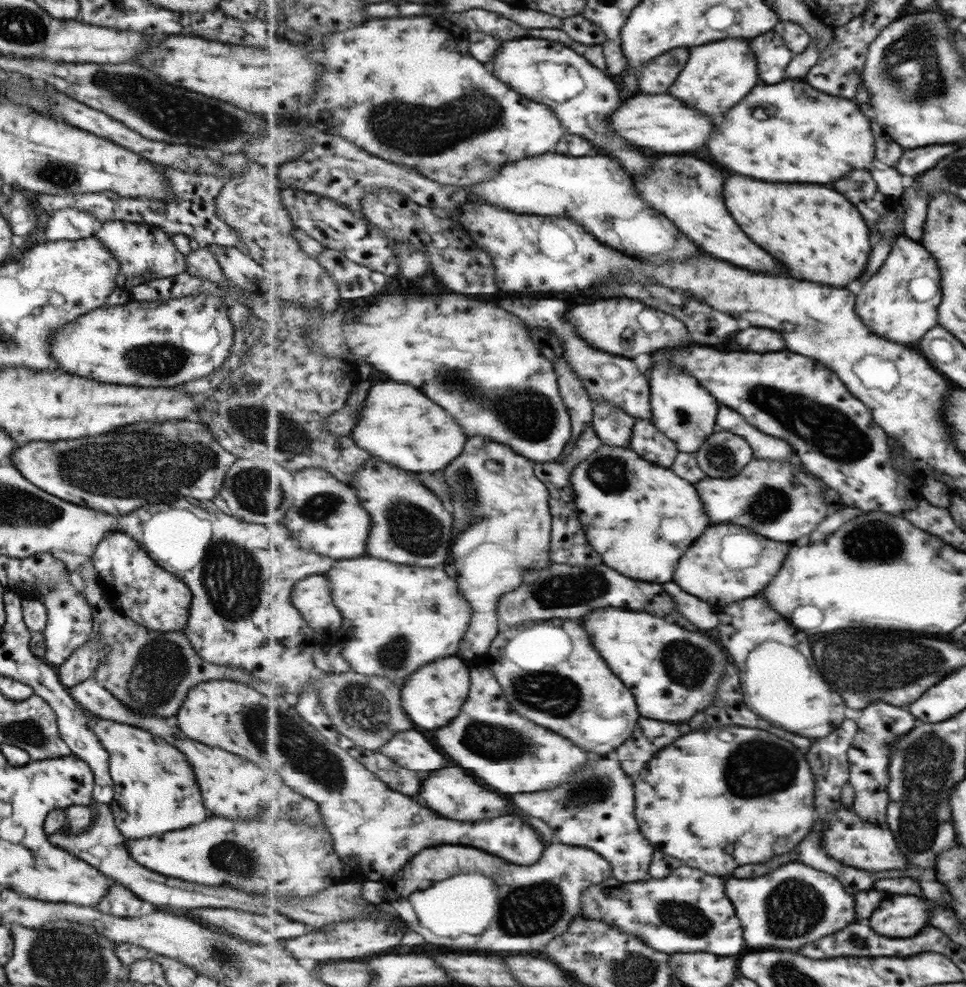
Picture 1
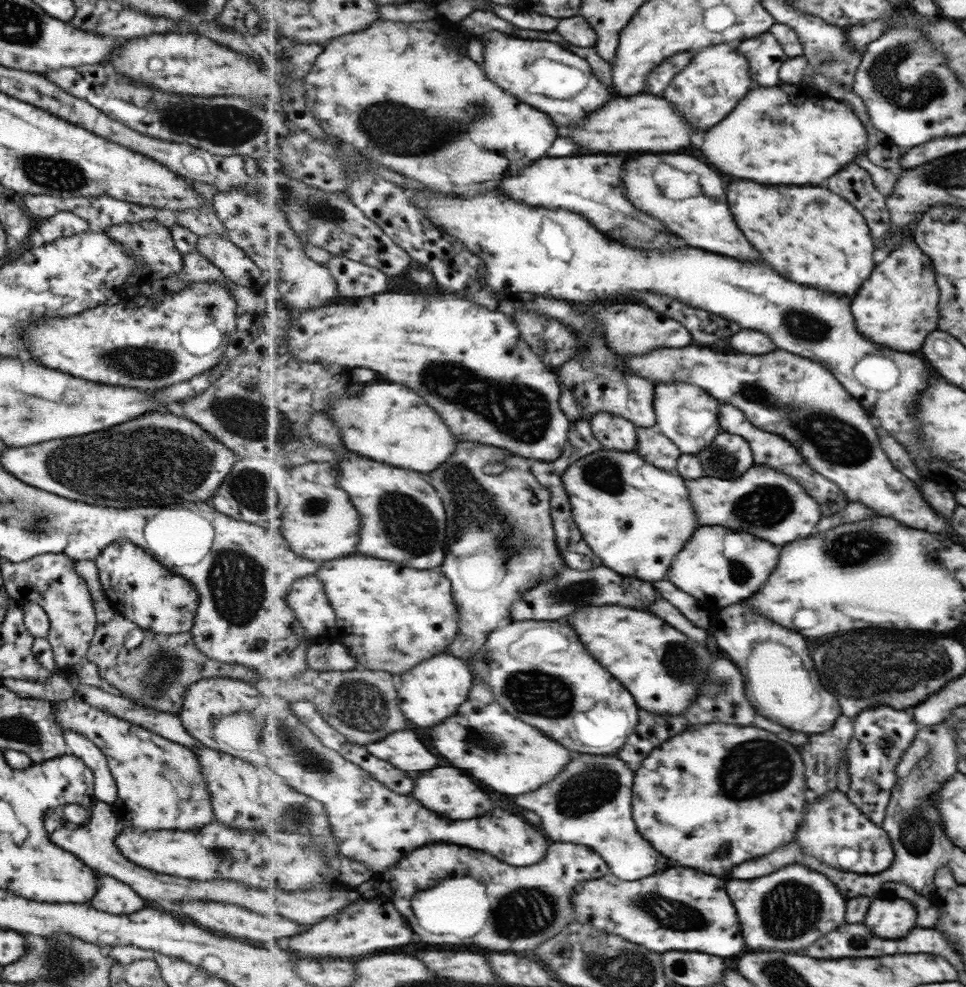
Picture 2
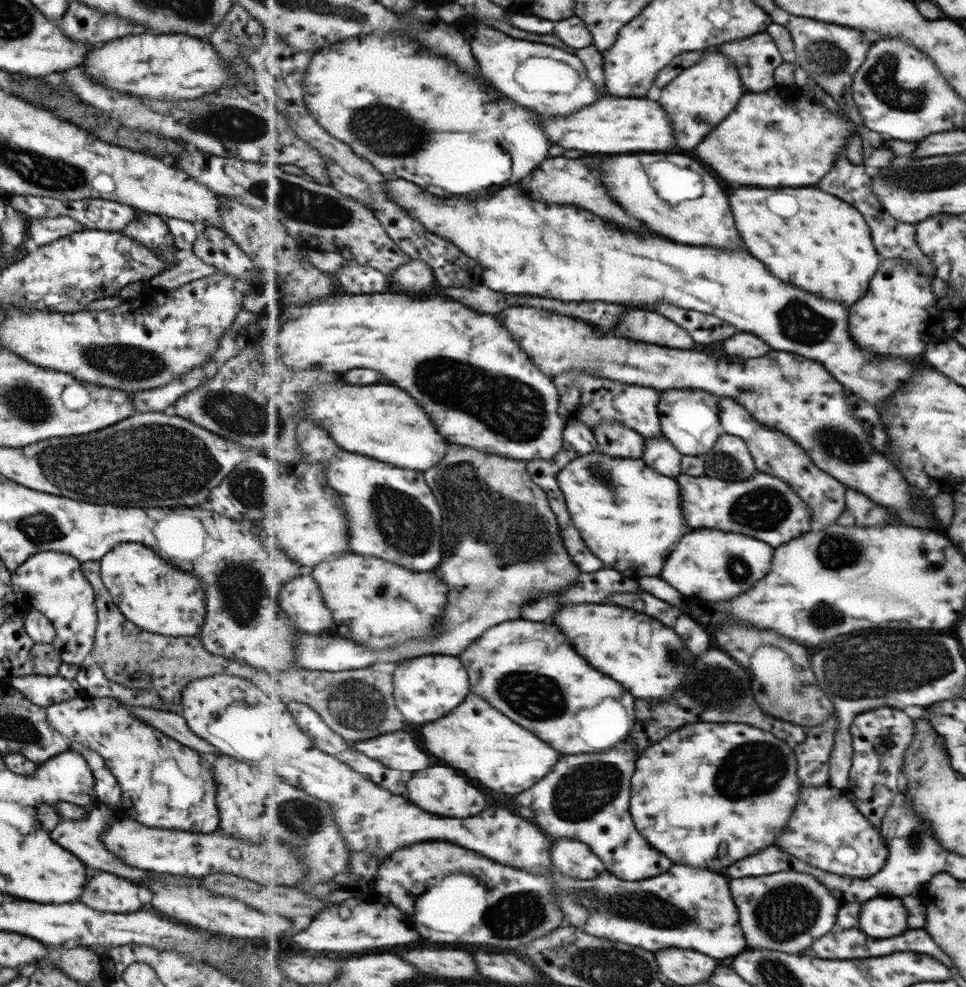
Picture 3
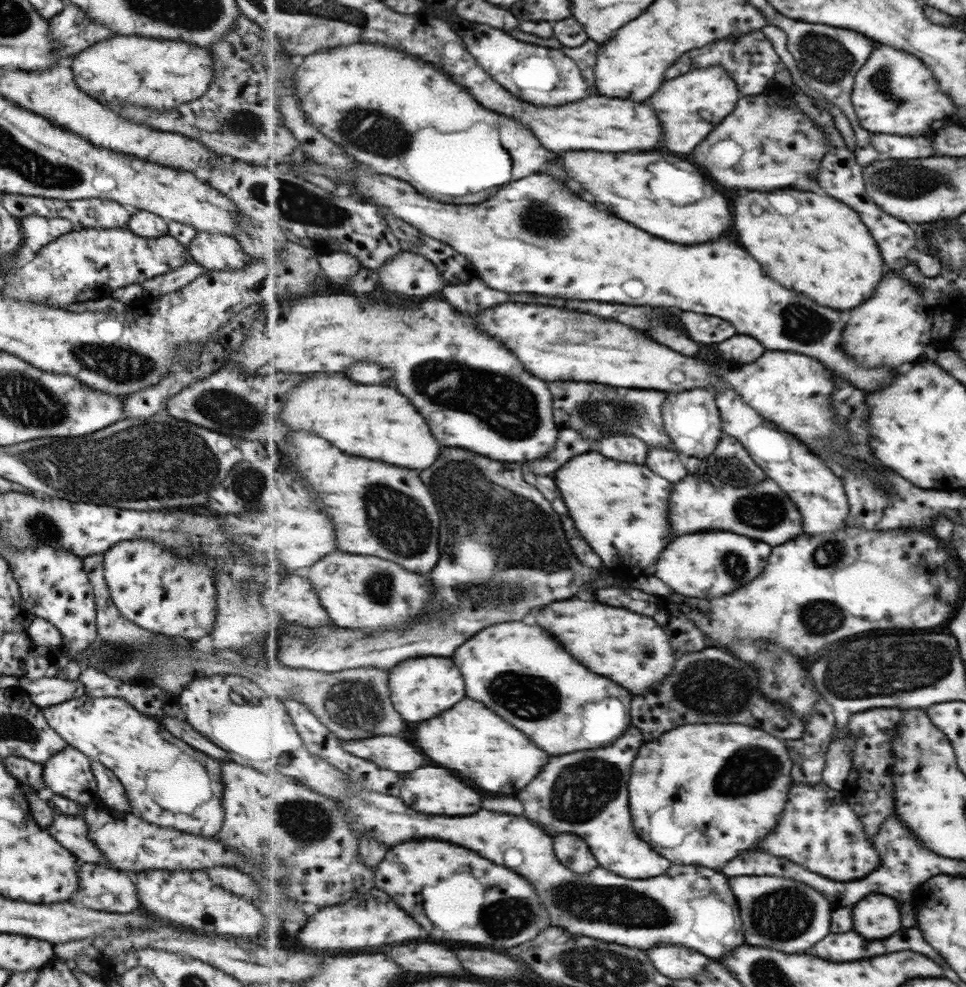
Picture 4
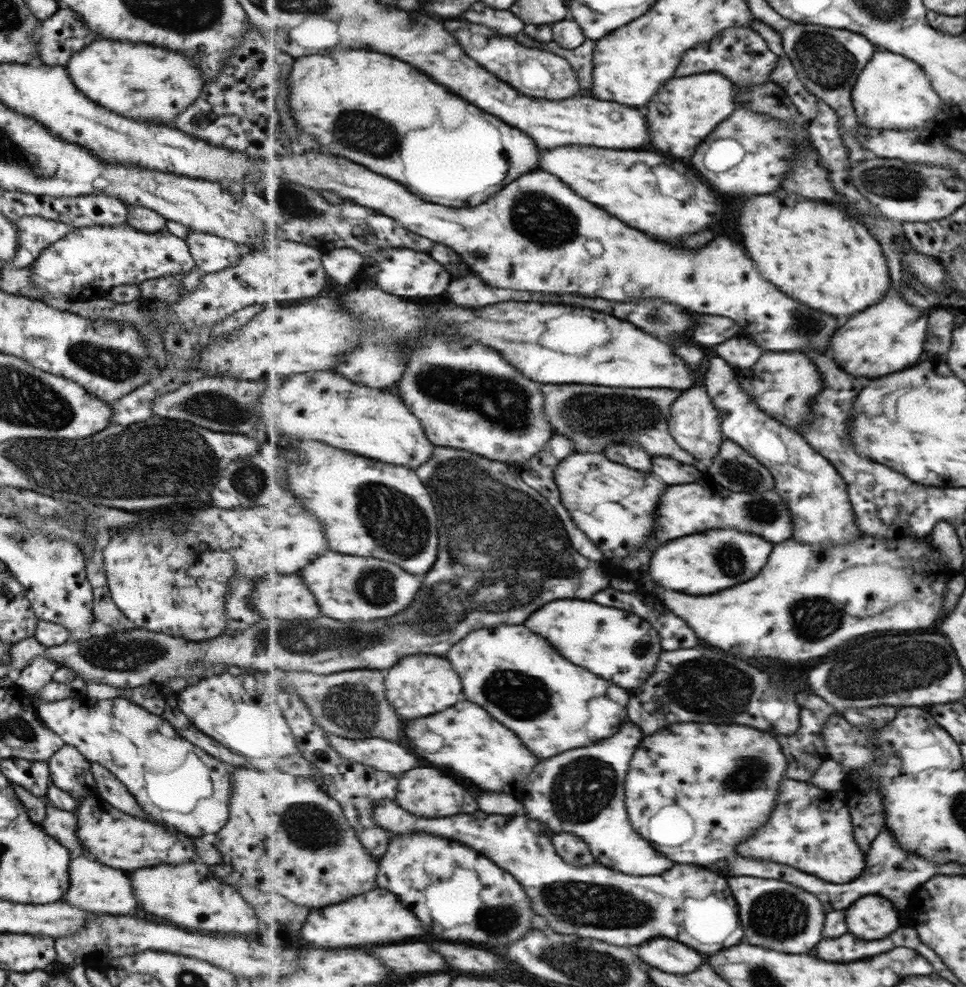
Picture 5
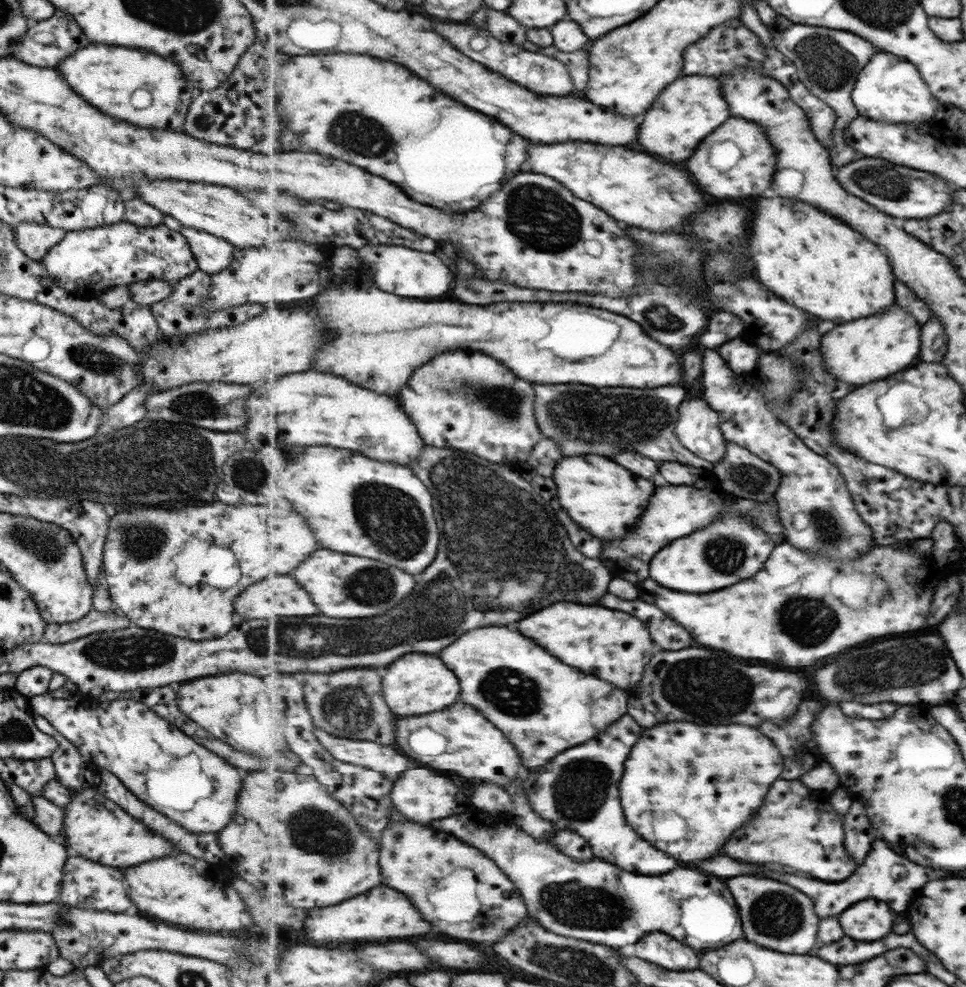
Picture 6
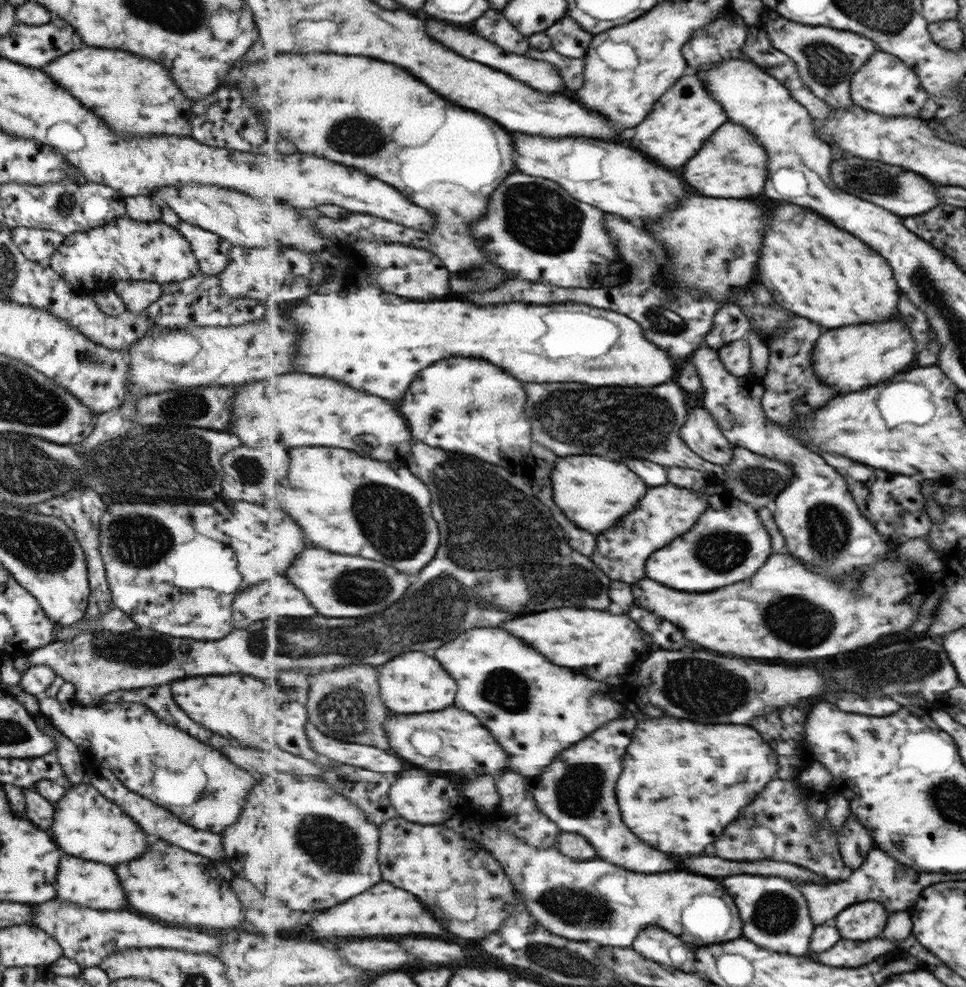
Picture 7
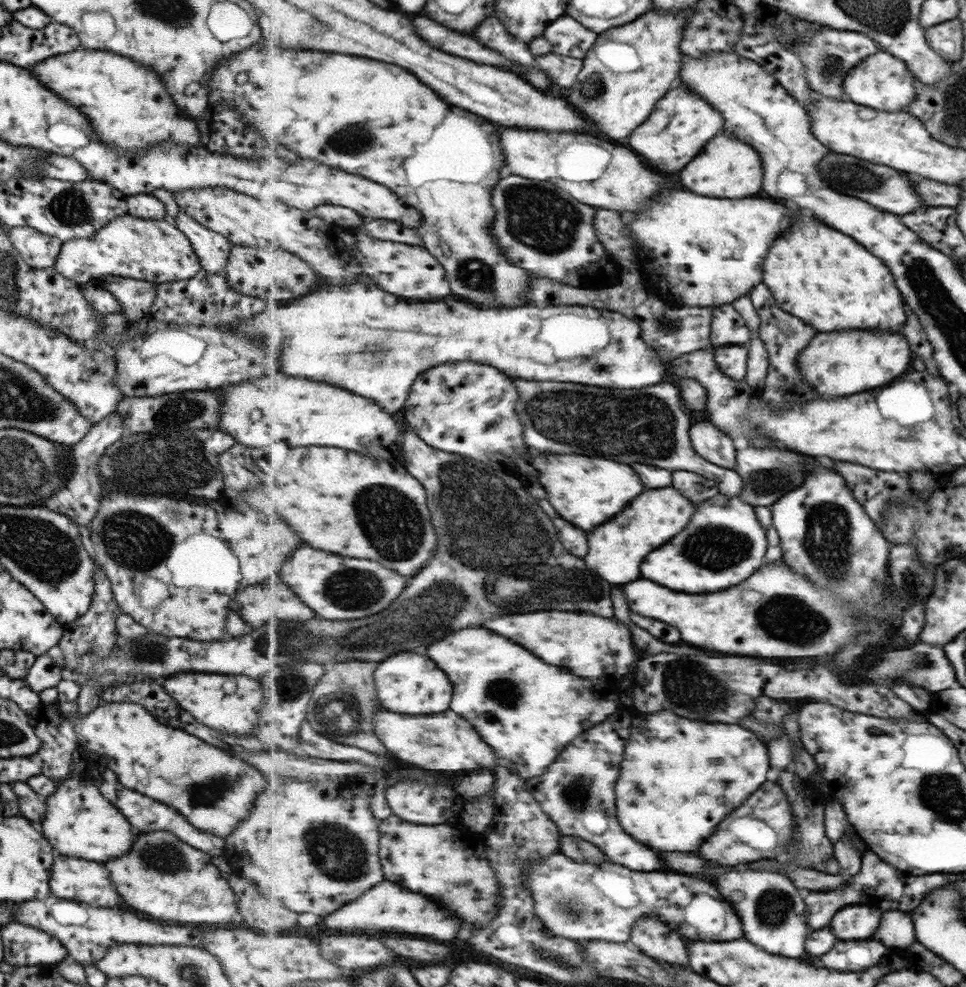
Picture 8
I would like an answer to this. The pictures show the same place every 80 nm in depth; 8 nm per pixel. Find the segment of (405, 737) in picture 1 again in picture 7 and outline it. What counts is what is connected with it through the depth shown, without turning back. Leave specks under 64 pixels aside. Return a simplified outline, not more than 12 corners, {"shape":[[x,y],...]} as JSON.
{"shape":[[310,720],[306,731],[313,750],[331,760],[401,772],[403,758],[375,746],[327,736]]}

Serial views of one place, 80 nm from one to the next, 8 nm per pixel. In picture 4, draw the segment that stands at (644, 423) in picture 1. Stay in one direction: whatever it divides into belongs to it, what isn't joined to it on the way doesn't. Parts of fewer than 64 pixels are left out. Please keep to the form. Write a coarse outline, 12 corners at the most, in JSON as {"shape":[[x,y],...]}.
{"shape":[[650,447],[645,462],[675,484],[690,474],[675,449]]}

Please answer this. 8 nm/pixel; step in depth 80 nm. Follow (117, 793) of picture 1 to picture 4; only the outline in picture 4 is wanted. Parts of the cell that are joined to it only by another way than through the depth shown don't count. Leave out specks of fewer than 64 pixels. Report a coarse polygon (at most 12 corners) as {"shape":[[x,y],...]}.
{"shape":[[117,697],[40,709],[133,816],[209,837],[221,762]]}

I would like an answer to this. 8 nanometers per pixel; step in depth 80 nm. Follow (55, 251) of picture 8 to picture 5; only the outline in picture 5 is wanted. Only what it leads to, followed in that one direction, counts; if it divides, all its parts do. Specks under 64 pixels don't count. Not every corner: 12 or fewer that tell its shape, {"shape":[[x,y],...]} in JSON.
{"shape":[[35,216],[18,218],[18,248],[34,259],[74,230]]}

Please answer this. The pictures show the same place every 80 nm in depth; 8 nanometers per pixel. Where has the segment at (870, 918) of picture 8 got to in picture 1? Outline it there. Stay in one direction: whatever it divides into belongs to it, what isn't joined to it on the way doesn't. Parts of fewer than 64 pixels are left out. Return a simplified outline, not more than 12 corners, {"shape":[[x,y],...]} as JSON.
{"shape":[[897,896],[871,916],[875,932],[911,938],[929,920],[917,896]]}

